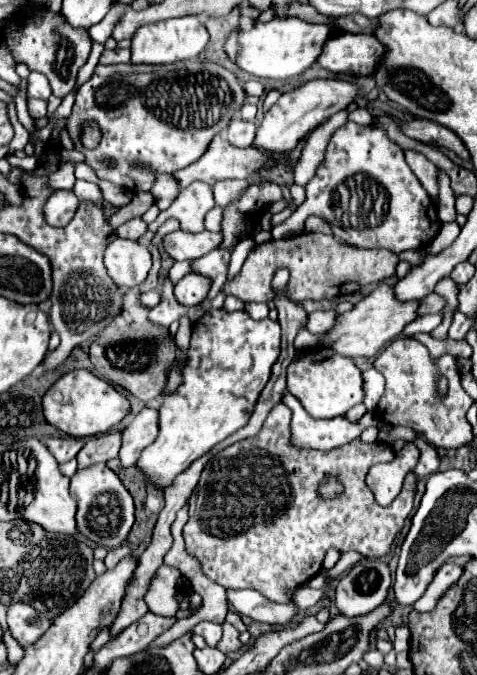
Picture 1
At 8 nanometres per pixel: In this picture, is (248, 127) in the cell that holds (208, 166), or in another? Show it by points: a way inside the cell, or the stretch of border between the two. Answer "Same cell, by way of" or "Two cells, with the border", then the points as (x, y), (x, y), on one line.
Two cells, with the border (223, 134), (228, 139), (228, 142), (230, 142), (230, 144), (233, 144), (238, 148), (249, 148), (250, 146), (252, 146)

